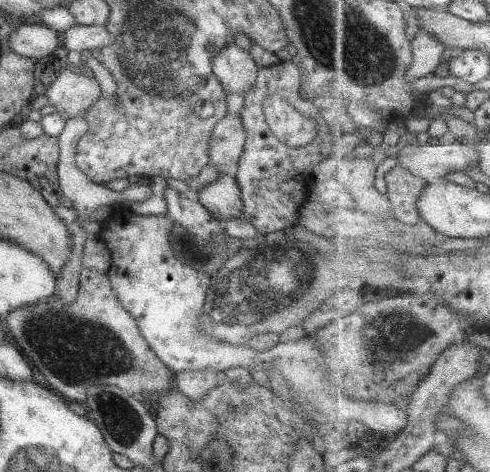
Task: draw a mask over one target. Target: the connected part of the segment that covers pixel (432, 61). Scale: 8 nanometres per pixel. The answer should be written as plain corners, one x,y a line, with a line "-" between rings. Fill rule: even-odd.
420,30
416,34
412,46
414,47
415,61
407,73
409,82
437,72
439,64
443,62
443,52
447,50
447,44
437,40
437,36
431,34
429,30

